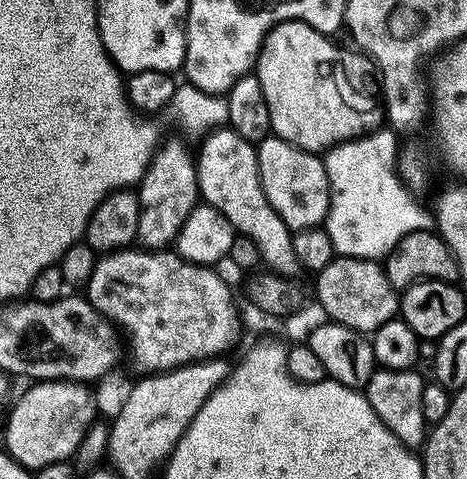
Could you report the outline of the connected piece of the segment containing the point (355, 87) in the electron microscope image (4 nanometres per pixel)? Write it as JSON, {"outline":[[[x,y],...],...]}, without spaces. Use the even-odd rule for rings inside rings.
{"outline":[[[289,19],[287,23],[278,23],[269,33],[266,34],[266,40],[262,43],[258,51],[258,61],[256,64],[256,74],[260,81],[260,89],[264,89],[264,101],[268,101],[268,117],[270,118],[270,130],[277,138],[288,141],[305,151],[315,153],[325,153],[337,143],[347,143],[350,139],[359,139],[361,135],[368,135],[372,131],[377,131],[384,123],[384,104],[380,98],[380,79],[376,74],[376,64],[373,59],[357,50],[341,51],[334,44],[333,38],[322,35],[312,25],[301,23],[298,19]]]}

